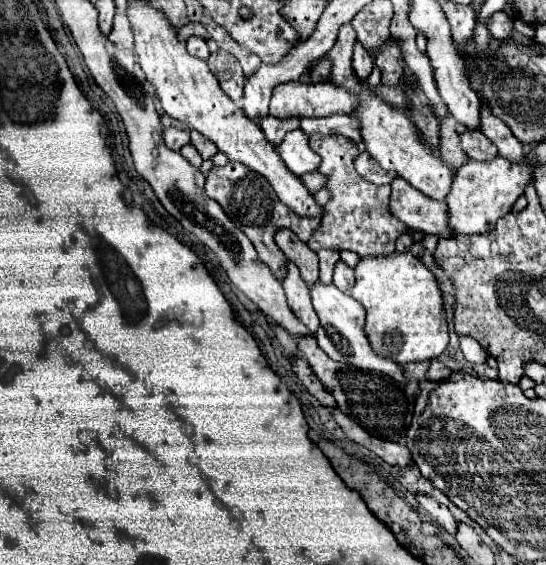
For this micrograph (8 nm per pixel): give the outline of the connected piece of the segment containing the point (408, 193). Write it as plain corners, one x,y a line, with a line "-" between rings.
396,177
392,181
390,211
394,217
406,223
408,229
414,229
420,233
432,233
436,237
454,235
454,231
450,231
450,225
446,225
446,219
448,219
446,203
434,201
422,195
402,177

